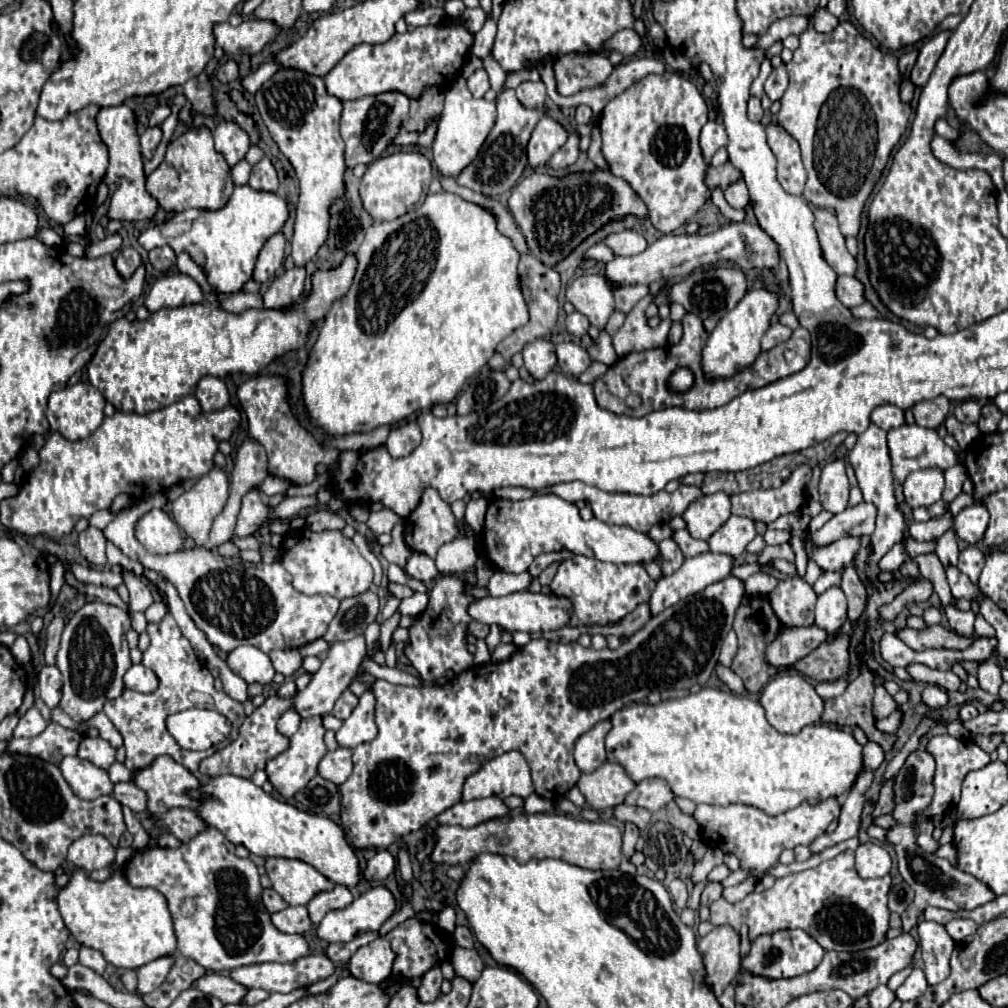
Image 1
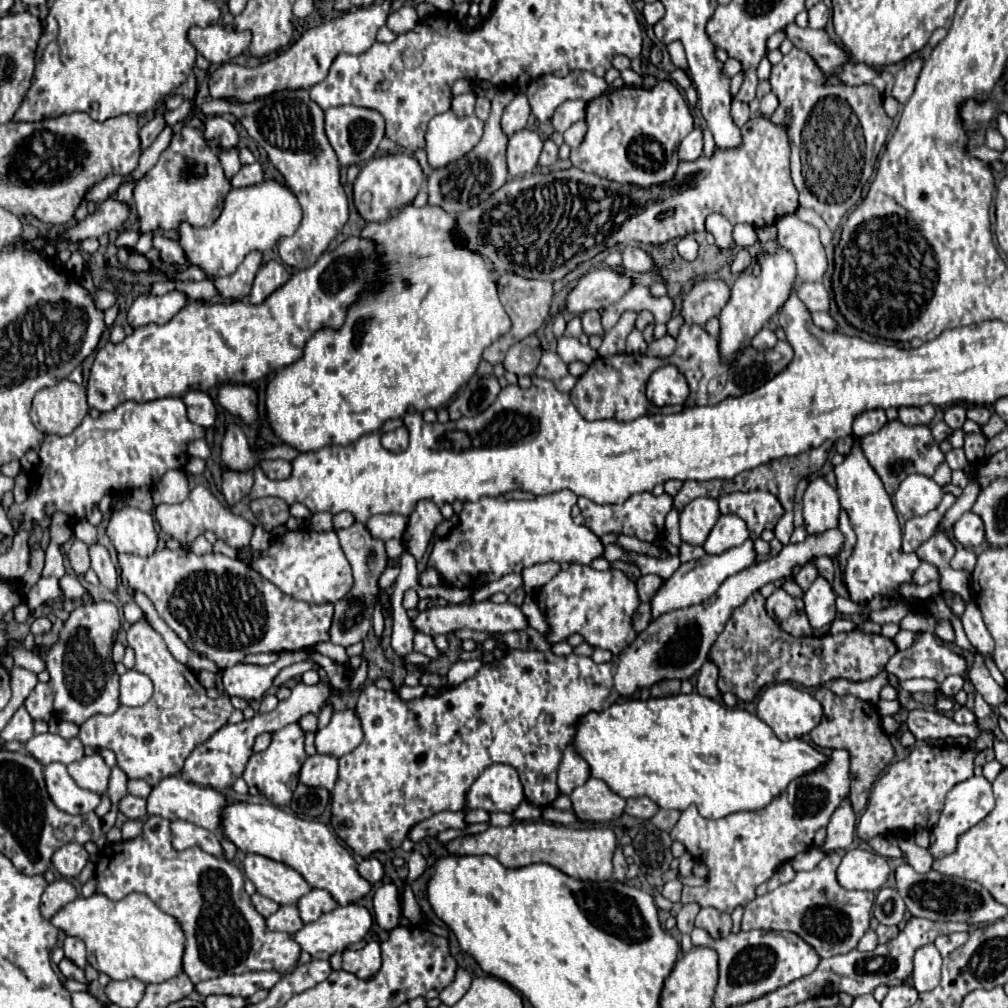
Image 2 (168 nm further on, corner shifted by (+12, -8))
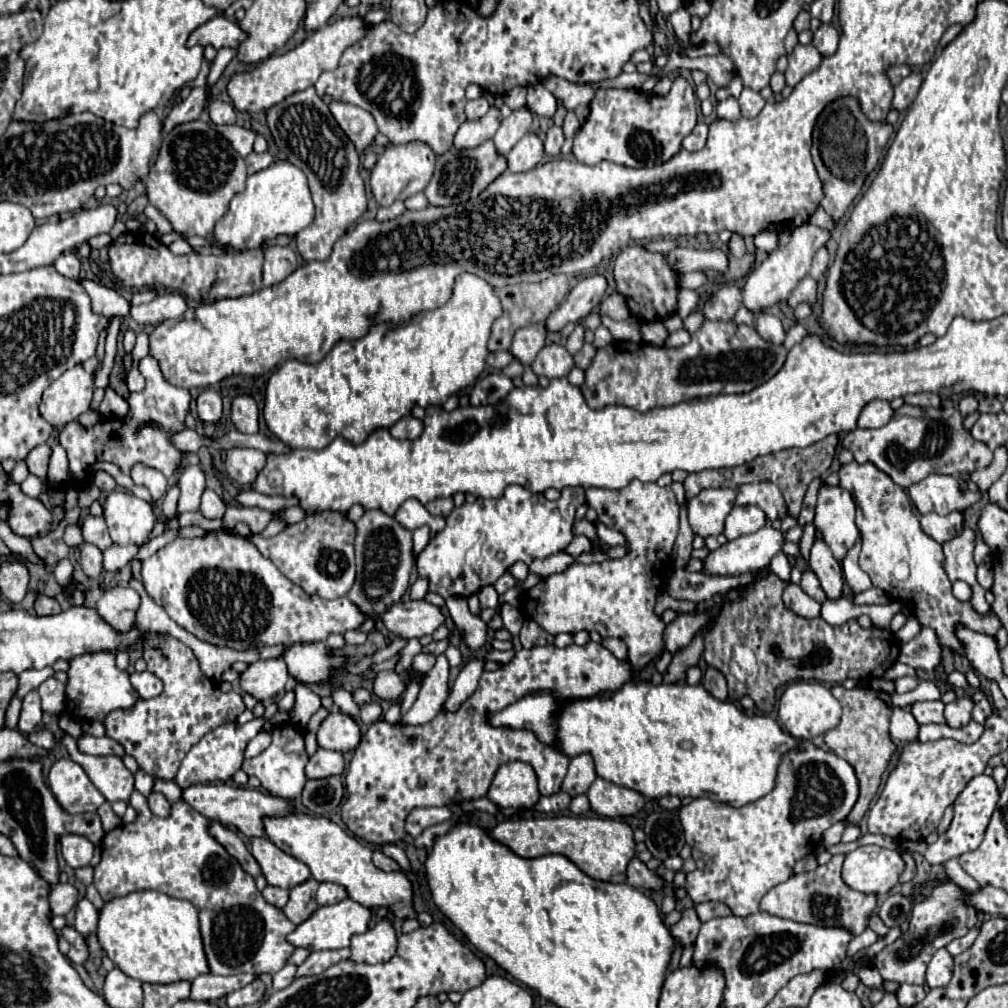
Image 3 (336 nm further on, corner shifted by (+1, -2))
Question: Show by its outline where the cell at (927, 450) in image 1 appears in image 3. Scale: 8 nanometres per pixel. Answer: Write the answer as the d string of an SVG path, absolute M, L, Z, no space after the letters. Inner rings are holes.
M903 404L895 410L887 426L875 430L855 428L845 434L841 444L853 454L855 462L875 464L903 488L927 478L927 474L959 476L963 472L987 468L993 460L993 452L987 450L983 442L975 442L971 438L971 432L963 426L963 416L957 408L921 408Z

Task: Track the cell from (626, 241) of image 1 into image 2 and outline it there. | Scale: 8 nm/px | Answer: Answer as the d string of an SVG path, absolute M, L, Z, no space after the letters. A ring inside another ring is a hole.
M626 246L622 252L622 266L630 272L650 272L654 264L646 250L638 246Z

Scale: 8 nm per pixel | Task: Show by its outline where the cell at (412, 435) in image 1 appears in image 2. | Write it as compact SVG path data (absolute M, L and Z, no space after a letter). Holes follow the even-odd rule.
M402 426L394 432L388 432L382 436L382 446L390 452L402 452L404 448L408 448L408 430Z

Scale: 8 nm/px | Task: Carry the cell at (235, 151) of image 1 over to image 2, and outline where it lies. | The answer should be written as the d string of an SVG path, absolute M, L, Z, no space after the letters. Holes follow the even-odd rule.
M212 116L204 122L202 136L208 142L208 146L212 146L212 148L220 146L224 150L232 150L238 146L238 134L236 134L234 126L220 116Z

